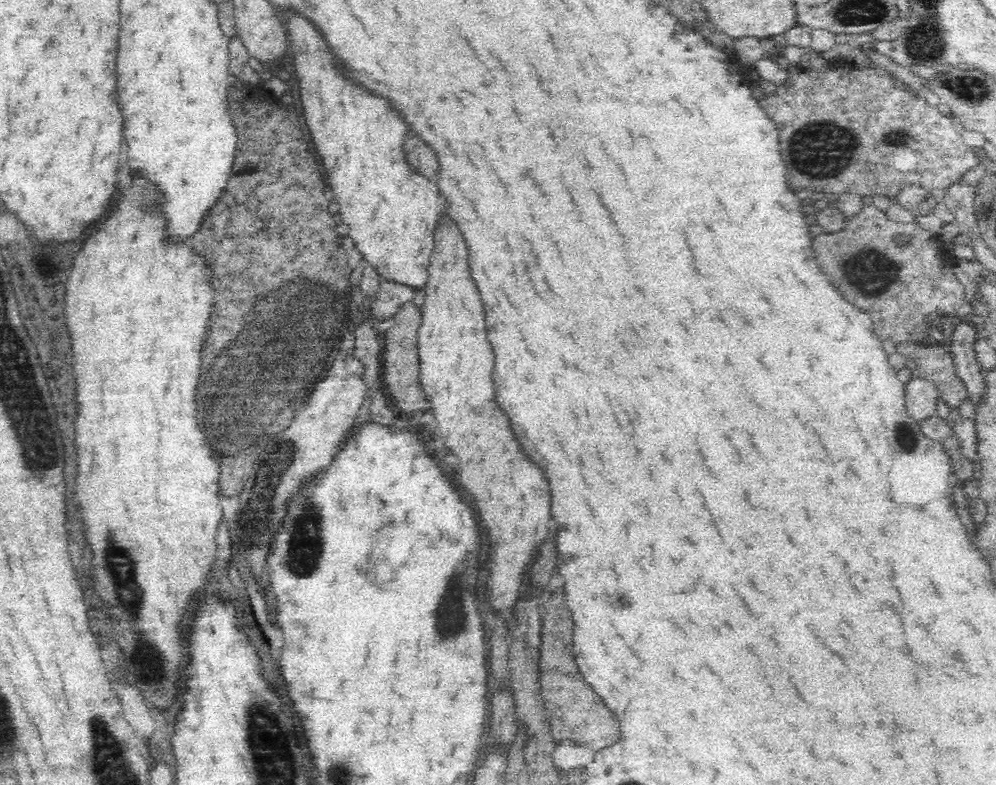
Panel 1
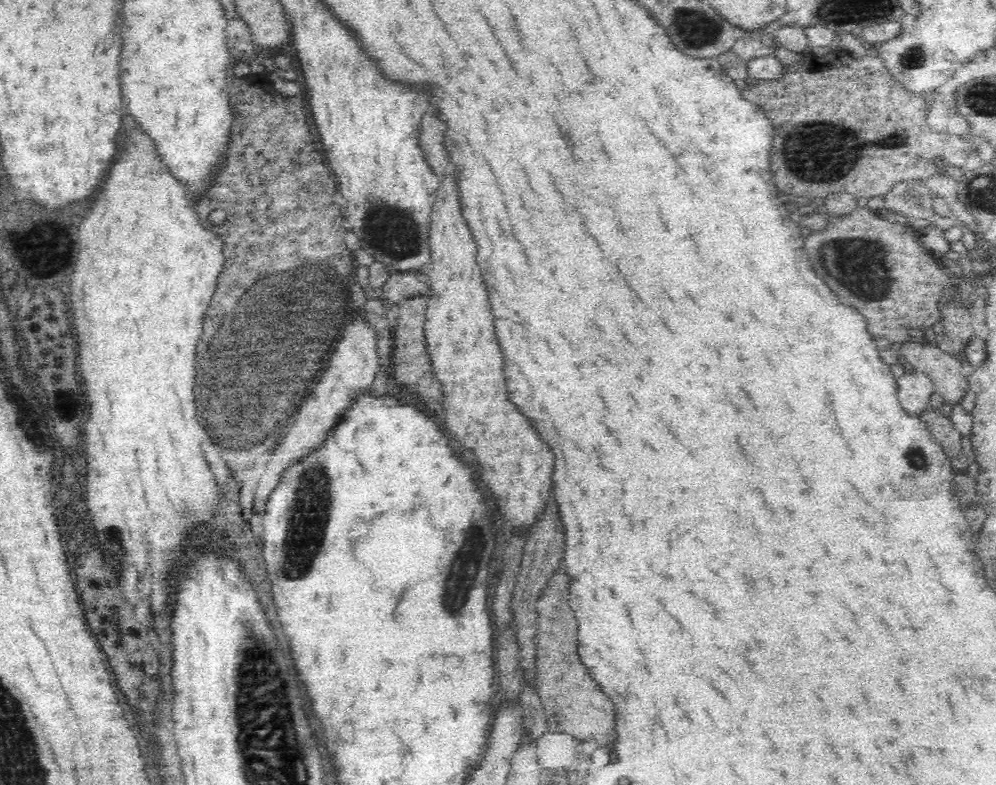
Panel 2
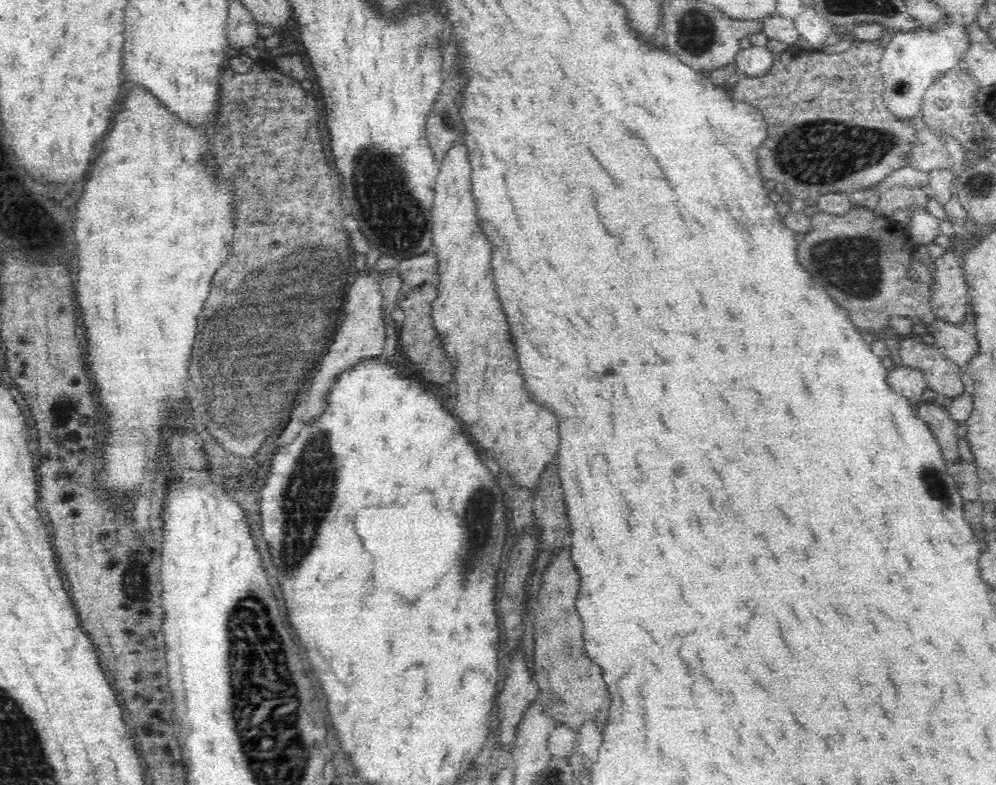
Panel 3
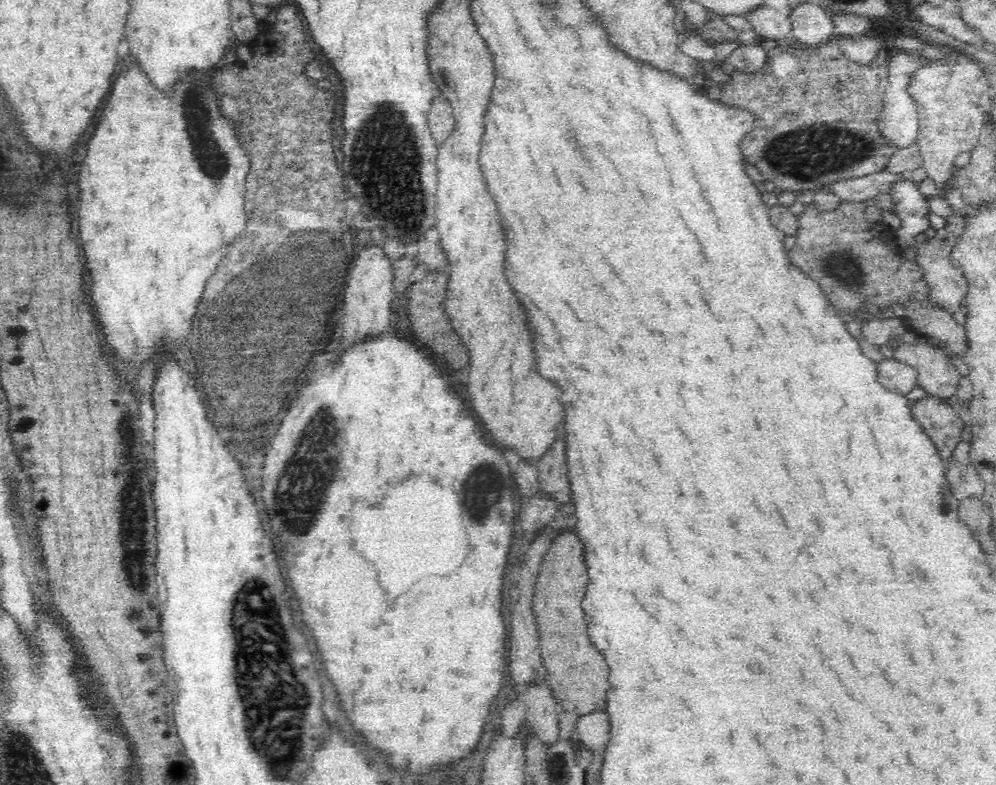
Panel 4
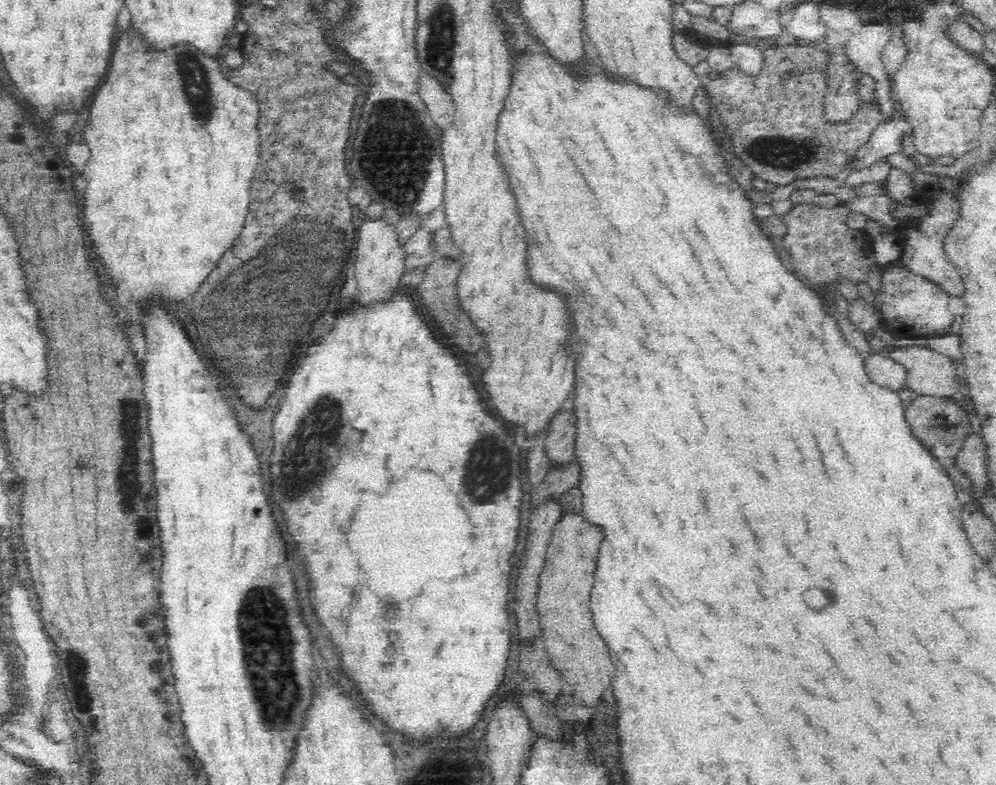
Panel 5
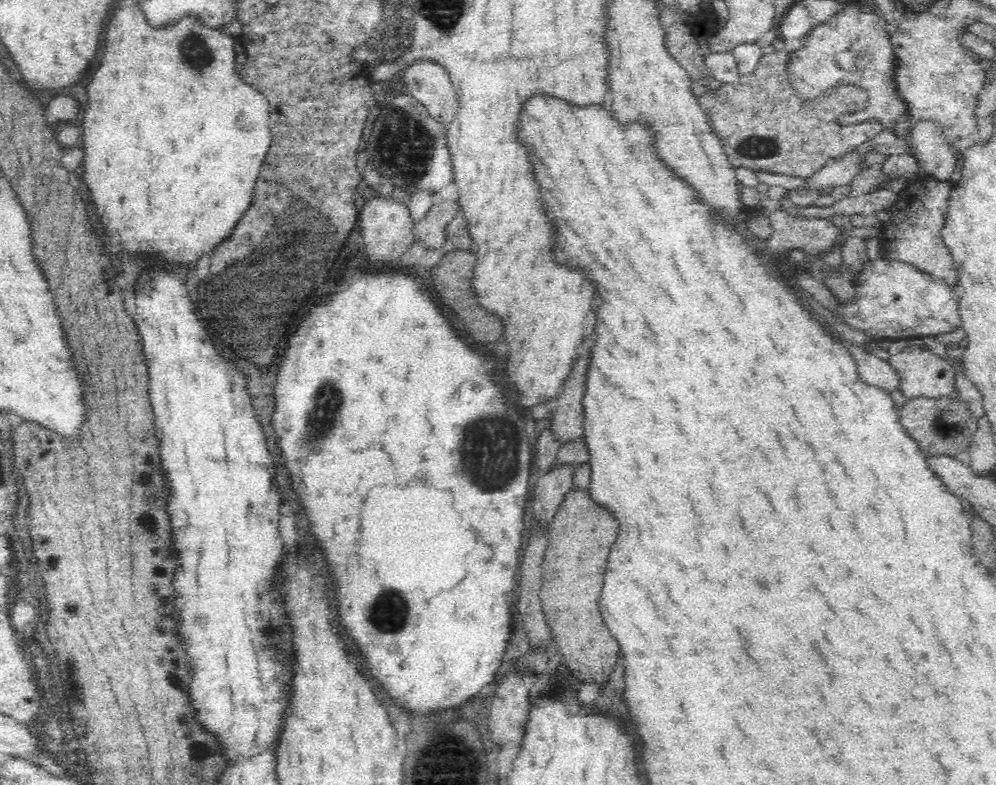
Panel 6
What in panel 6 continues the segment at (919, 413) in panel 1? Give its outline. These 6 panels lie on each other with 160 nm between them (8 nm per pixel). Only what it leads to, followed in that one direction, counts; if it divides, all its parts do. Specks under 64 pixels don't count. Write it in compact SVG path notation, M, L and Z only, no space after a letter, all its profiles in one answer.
M847 339L842 342L854 355L858 374L863 382L882 388L889 393L899 389L900 376L888 360L882 360L878 356L867 353L862 345L852 343Z

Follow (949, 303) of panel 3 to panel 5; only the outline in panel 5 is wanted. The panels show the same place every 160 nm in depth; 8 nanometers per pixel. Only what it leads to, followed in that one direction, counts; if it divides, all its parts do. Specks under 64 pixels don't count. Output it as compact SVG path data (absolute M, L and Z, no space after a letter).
M933 190L932 195L938 195L938 202L929 209L924 217L917 218L909 225L902 222L895 231L901 237L903 256L898 263L912 272L915 276L923 277L927 282L940 287L950 297L963 296L965 289L963 279L955 265L948 259L945 252L945 241L952 226L960 218L960 203L955 193Z

